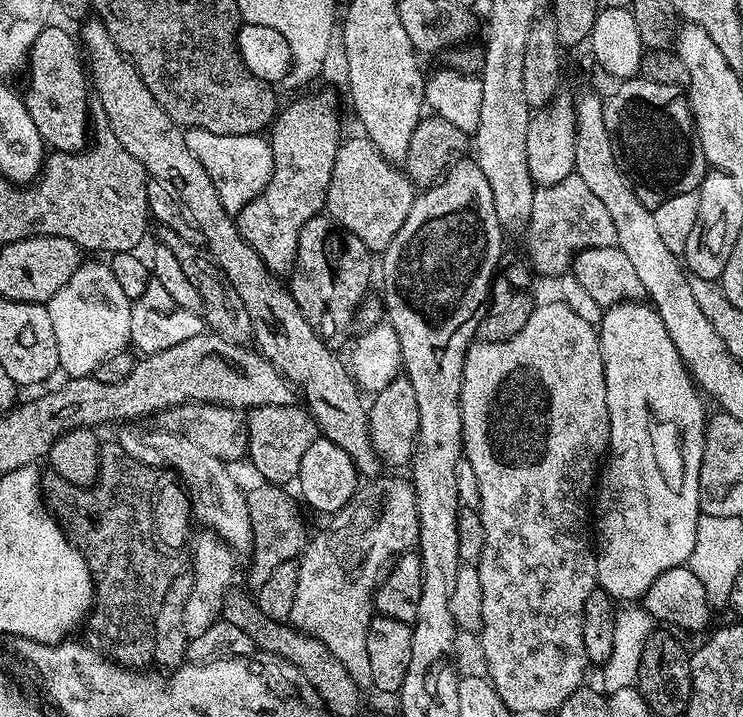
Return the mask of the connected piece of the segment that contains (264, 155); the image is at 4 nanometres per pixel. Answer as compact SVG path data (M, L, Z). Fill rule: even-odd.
M185 128L186 146L202 162L206 174L216 184L218 198L228 212L238 214L256 196L264 193L274 170L274 154L271 143L263 135L227 136L210 134L210 130Z

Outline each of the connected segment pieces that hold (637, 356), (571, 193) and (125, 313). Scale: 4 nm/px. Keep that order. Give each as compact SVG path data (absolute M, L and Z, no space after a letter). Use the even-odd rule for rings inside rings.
M625 302L616 304L612 308L605 308L604 316L598 325L598 331L604 373L606 374L606 406L608 407L610 434L608 435L606 463L599 473L598 487L594 492L596 582L604 591L610 593L613 601L636 602L643 597L646 590L650 590L650 586L654 586L654 580L660 574L666 574L666 570L674 570L687 565L690 554L694 550L694 538L702 515L700 510L700 471L702 470L702 454L704 453L704 432L708 428L710 416L709 413L704 413L705 397L702 395L701 389L696 381L692 379L692 373L689 372L684 360L678 354L678 346L674 346L670 334L666 334L666 326L662 326L662 318L657 314L651 303Z
M575 174L562 178L562 182L557 184L536 188L527 236L527 259L531 267L539 275L541 272L553 278L559 278L571 269L572 260L578 252L587 248L611 248L616 244L614 221L610 219L606 206L602 206L602 201L592 193L590 186L586 186L586 182Z
M84 262L73 277L46 303L58 342L59 371L68 378L91 376L112 354L129 347L132 301L122 294L114 270L107 264Z

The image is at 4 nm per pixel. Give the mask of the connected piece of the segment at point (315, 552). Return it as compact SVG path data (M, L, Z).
M380 479L365 483L358 494L327 521L329 524L317 536L315 533L309 539L298 560L298 590L294 596L294 610L290 617L293 628L320 639L360 686L372 683L370 654L366 654L366 634L374 615L376 590L396 557L413 551L420 539L415 488L407 479Z

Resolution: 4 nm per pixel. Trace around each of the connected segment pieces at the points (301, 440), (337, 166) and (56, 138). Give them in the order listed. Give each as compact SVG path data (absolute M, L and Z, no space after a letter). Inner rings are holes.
M303 407L254 408L247 413L248 454L261 481L277 486L288 486L297 479L299 466L310 444L320 436L316 419Z
M360 134L353 140L345 139L336 150L326 201L327 215L339 227L341 224L345 233L362 238L373 254L383 254L388 249L394 234L402 230L402 222L406 222L406 214L410 214L410 206L418 195L407 171L399 172L396 168L399 167Z
M49 26L38 34L28 52L28 89L23 89L22 95L26 110L30 110L30 118L34 118L34 126L38 126L38 134L42 134L45 145L58 152L85 151L84 135L88 132L88 94L90 98L90 84L86 79L86 64L82 59L82 48L77 37L72 36L64 28Z

